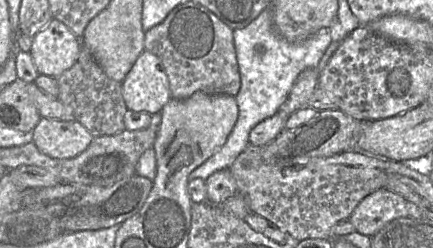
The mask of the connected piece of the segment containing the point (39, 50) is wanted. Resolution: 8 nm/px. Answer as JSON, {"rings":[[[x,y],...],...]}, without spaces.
{"rings":[[[52,18],[46,27],[35,34],[30,54],[40,75],[57,78],[76,62],[82,47],[79,39],[64,23]]]}

